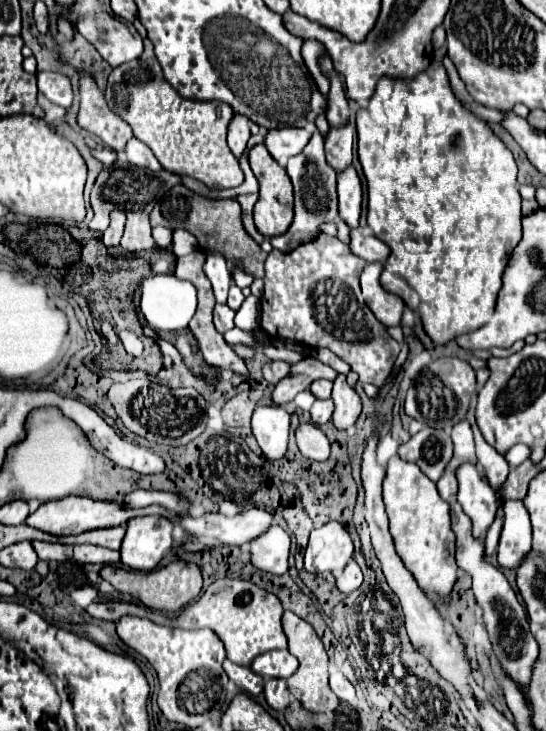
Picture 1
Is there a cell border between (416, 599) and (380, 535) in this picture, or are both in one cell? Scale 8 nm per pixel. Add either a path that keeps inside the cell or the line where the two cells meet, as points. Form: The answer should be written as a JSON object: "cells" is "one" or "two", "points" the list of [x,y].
{"cells":"one","points":[[395,568]]}

